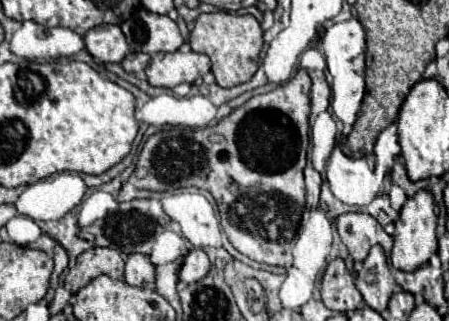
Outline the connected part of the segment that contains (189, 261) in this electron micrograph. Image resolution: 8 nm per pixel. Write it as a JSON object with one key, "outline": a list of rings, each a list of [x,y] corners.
{"outline":[[[191,250],[185,260],[183,260],[183,266],[179,270],[179,280],[183,280],[185,284],[193,284],[193,282],[199,282],[201,278],[207,276],[211,264],[209,264],[209,258],[203,250]]]}

